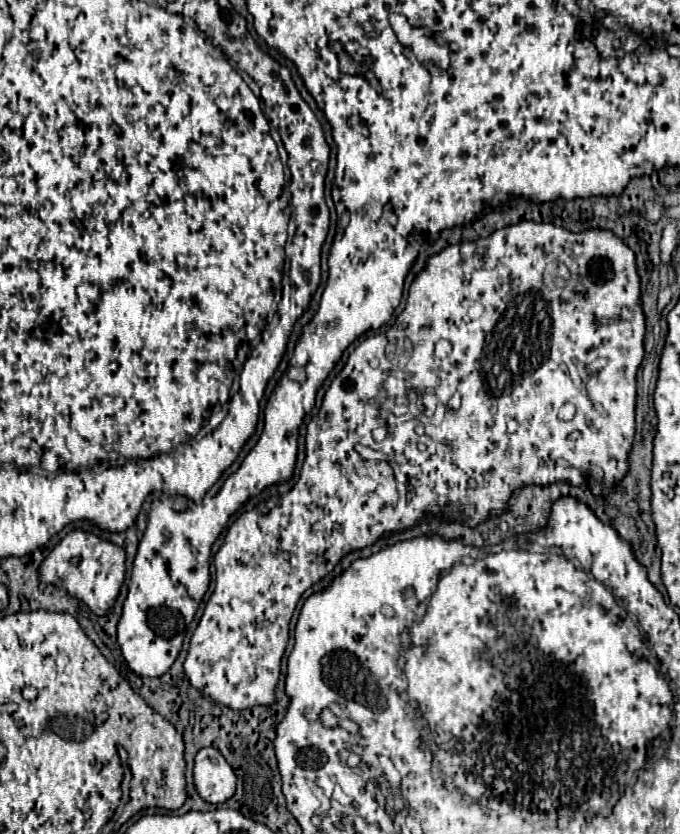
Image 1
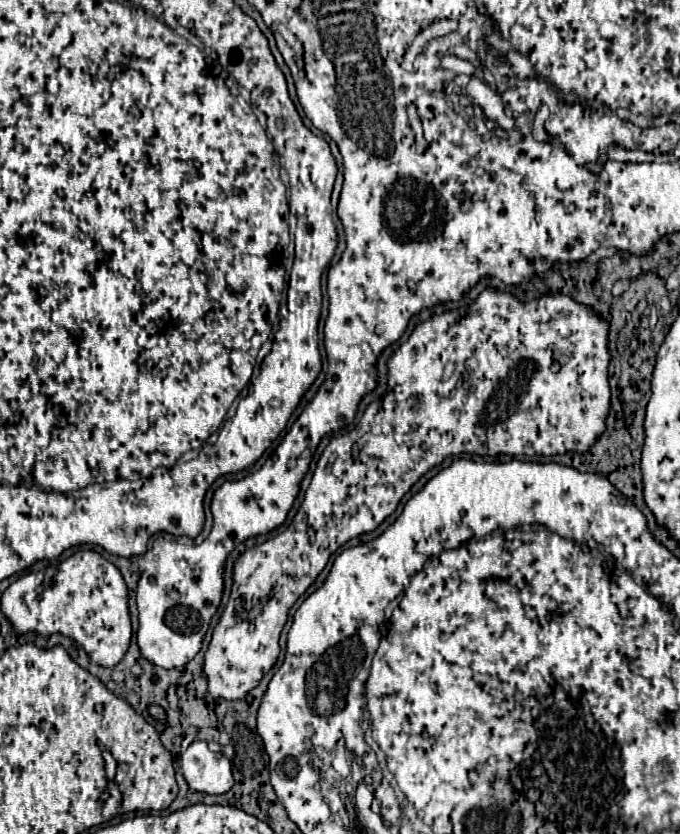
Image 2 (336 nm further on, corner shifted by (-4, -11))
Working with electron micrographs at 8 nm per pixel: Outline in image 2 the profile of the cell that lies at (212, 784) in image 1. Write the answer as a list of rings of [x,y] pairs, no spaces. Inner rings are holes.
[[[194,741],[180,757],[182,773],[194,791],[222,795],[232,789],[232,765],[222,753],[208,749],[204,741]]]

